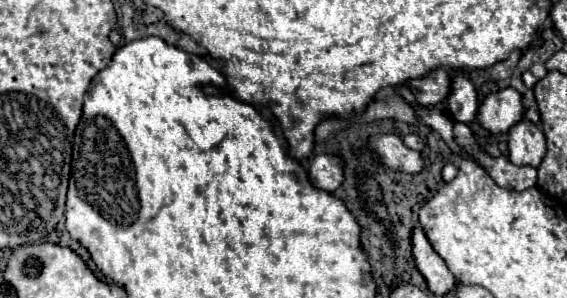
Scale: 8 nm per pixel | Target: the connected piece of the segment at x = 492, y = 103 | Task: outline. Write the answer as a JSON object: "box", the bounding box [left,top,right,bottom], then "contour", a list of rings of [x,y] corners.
{"box":[476,87,524,133],"contour":[[[506,87],[502,91],[490,93],[480,103],[476,121],[490,133],[506,133],[522,117],[524,117],[524,105],[520,93],[512,87]]]}

